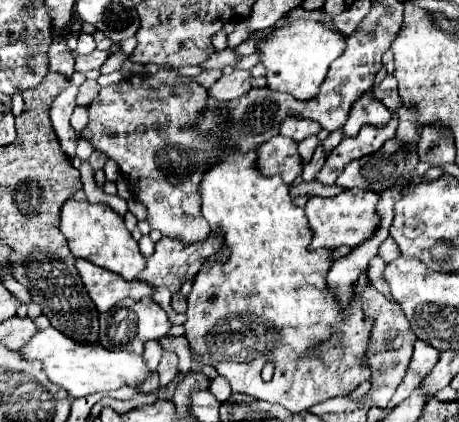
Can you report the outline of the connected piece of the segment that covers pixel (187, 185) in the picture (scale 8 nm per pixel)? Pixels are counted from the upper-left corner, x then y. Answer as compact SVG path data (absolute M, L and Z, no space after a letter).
M160 66L154 76L130 76L118 84L106 86L88 106L90 120L88 126L80 132L82 138L88 138L92 146L104 152L108 158L116 160L122 174L130 180L134 192L148 208L146 222L150 228L160 230L166 238L178 238L184 244L194 244L206 240L210 226L202 220L200 200L198 200L198 180L202 178L204 164L210 160L210 144L194 136L194 116L206 108L206 90L196 82L196 78L182 76L170 66Z

